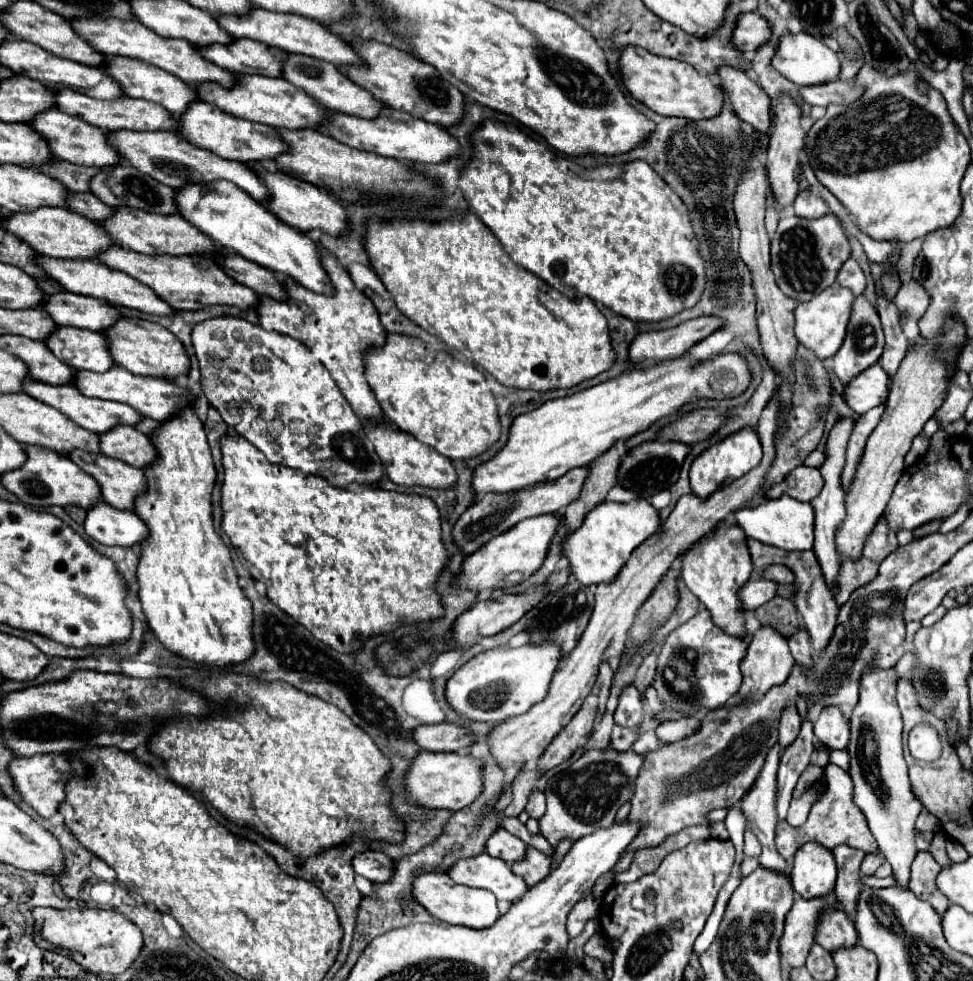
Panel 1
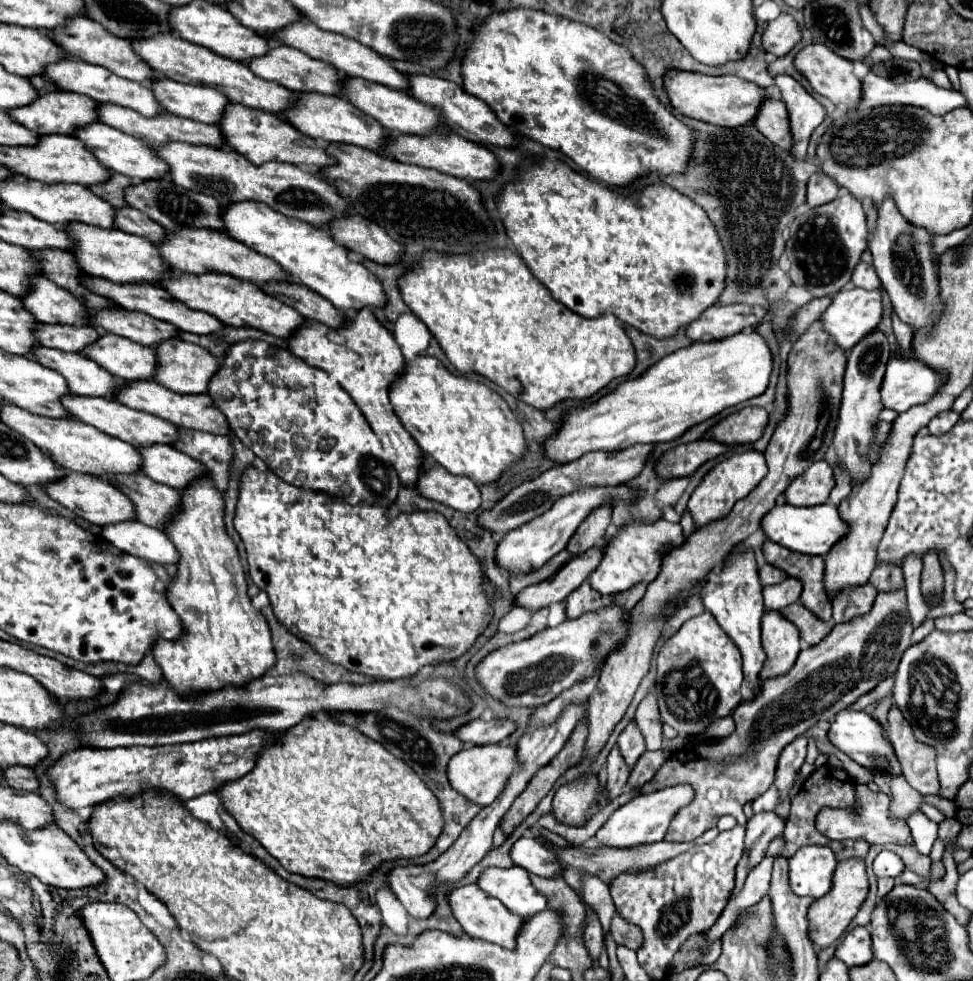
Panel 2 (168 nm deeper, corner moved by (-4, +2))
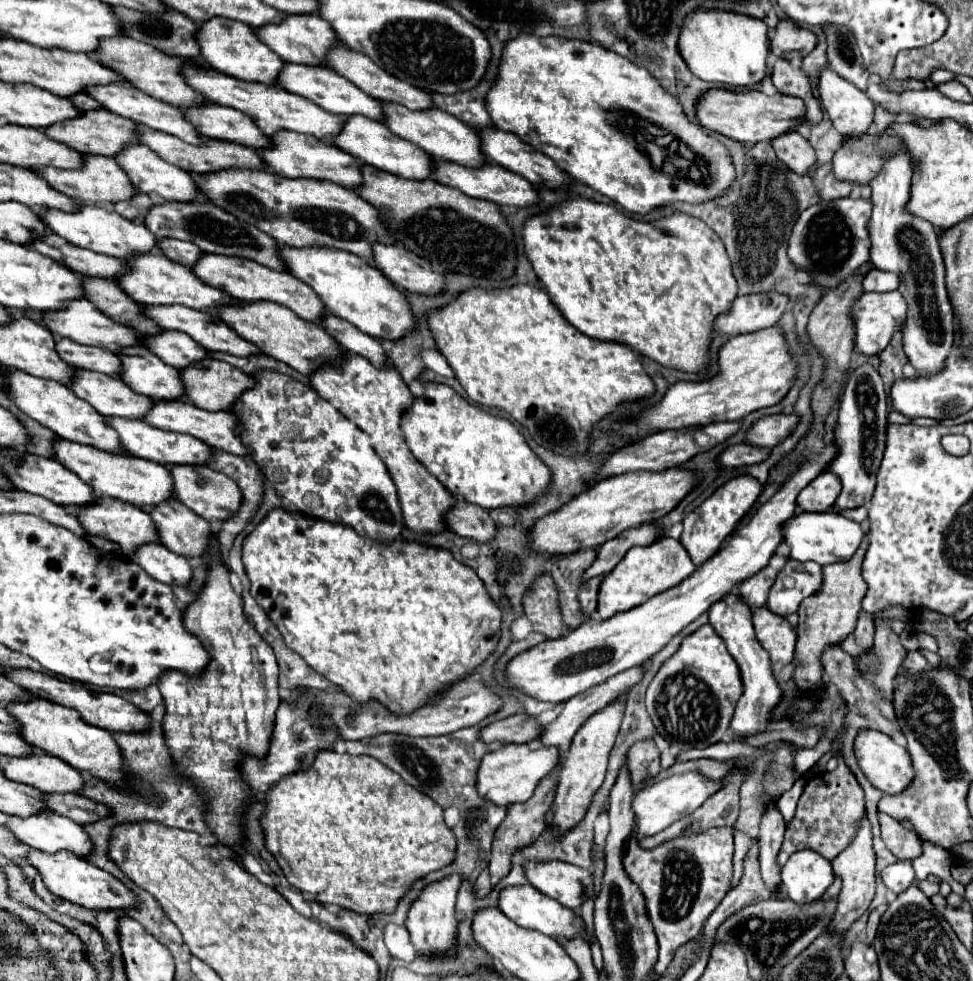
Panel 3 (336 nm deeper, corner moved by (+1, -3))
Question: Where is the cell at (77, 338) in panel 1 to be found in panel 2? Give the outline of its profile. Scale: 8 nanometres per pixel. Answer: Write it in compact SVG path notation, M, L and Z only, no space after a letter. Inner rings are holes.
M107 333L97 343L89 345L85 355L105 367L113 377L127 383L151 381L155 377L157 351L153 347L141 347L127 337Z

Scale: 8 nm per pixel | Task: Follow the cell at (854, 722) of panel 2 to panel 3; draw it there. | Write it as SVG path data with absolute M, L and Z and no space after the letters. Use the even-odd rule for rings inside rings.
M870 728L858 730L858 734L854 738L854 756L858 760L860 770L870 780L870 784L876 786L878 790L886 792L886 794L898 794L898 792L902 792L912 782L912 778L914 778L912 760L908 758L908 750L902 748L902 746L898 746L884 732L870 730Z

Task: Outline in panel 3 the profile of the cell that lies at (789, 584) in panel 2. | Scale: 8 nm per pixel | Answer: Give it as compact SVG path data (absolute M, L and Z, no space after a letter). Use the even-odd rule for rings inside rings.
M786 560L774 586L770 588L766 608L778 616L788 616L798 610L800 602L814 594L822 584L822 570L814 562Z

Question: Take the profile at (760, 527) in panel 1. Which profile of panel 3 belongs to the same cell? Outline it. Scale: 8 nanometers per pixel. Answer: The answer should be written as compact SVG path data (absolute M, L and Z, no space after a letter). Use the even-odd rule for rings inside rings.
M802 512L798 516L788 518L782 524L782 540L790 546L790 558L798 562L818 562L820 566L848 560L856 548L860 546L860 540L866 536L866 530L862 524L848 520L836 512Z

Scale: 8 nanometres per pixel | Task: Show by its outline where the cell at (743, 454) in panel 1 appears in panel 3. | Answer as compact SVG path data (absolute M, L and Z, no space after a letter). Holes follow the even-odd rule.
M744 474L744 476L730 478L724 486L720 486L710 498L706 498L694 512L690 512L684 518L684 532L680 536L680 542L688 550L692 562L702 564L708 558L712 558L712 554L716 554L720 550L720 546L734 532L734 528L742 520L742 516L758 500L760 492L762 492L762 484L752 476Z

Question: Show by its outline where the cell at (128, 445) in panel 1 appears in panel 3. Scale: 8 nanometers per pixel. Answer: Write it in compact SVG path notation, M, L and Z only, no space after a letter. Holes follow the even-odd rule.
M170 466L168 468L172 474L172 486L174 486L174 498L180 500L184 506L188 506L190 510L194 510L196 514L200 514L206 520L226 520L230 518L238 506L240 506L240 490L236 486L234 480L230 480L228 476L212 470L210 466Z

